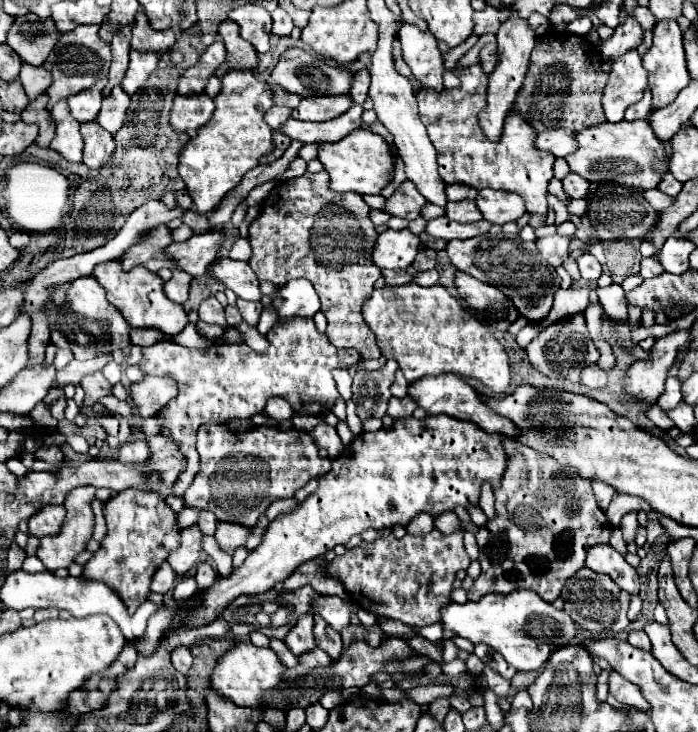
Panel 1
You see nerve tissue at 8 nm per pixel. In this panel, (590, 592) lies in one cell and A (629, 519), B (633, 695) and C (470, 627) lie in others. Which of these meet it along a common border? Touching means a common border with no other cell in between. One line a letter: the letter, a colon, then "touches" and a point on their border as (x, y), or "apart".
A: apart
B: apart
C: touches (571, 617)

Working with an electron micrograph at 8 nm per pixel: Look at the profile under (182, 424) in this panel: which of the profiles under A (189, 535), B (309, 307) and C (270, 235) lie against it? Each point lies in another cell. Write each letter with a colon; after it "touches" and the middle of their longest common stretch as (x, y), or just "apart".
A: apart
B: touches (288, 318)
C: touches (338, 346)

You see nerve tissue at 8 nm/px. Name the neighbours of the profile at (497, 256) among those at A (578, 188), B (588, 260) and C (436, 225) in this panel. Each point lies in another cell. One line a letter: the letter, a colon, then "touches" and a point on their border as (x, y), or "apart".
A: apart
B: apart
C: touches (463, 239)

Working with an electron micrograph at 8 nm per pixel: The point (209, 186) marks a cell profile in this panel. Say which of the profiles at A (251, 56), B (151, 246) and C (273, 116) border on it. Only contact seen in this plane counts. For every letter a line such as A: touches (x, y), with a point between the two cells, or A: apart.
A: touches (236, 69)
B: apart
C: touches (265, 121)

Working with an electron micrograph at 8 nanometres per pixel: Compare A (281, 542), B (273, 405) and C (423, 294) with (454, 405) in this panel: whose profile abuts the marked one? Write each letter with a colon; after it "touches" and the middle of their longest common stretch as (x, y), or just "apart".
A: touches (468, 421)
B: apart
C: touches (432, 375)

